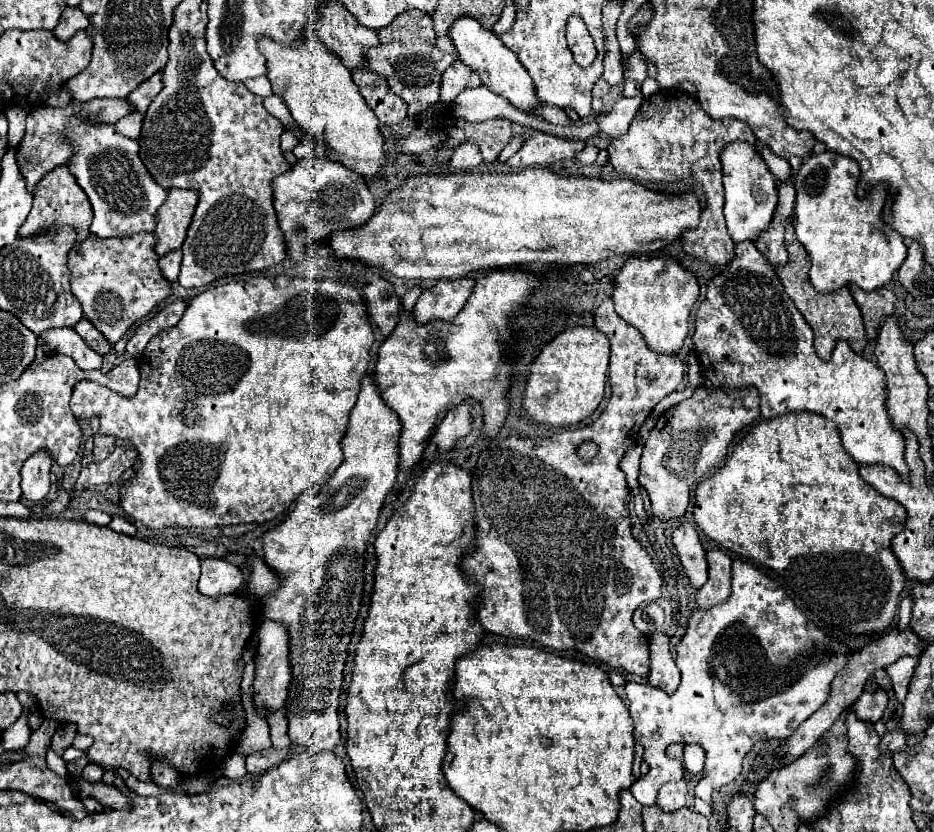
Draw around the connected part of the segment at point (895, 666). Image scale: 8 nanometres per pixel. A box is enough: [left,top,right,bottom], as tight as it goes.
[886,655,918,703]

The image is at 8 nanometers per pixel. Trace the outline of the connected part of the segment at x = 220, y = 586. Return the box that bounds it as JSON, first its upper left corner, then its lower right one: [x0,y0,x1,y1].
[198,557,243,597]

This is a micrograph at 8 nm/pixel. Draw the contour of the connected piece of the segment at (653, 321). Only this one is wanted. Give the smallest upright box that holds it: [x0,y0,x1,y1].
[612,255,698,353]

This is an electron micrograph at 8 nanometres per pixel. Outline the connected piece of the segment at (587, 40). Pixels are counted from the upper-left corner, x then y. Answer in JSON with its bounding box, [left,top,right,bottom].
[566,17,596,67]

